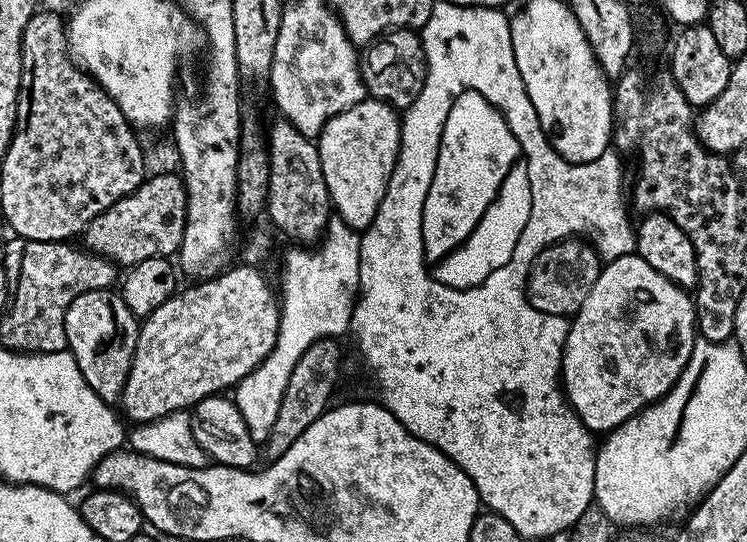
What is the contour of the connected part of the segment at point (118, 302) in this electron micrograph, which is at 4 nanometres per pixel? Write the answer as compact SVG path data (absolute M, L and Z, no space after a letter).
M99 288L90 290L86 294L78 294L78 298L74 298L74 302L70 302L66 310L67 351L71 352L73 358L77 360L77 366L90 388L108 405L115 405L119 401L122 390L126 386L139 333L138 317L130 310L130 306L126 306L126 302L122 302L119 291L112 288Z

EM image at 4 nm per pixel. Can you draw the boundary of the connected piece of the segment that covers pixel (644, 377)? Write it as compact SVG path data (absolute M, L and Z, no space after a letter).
M635 254L631 256L619 256L617 260L607 261L601 267L598 274L598 282L594 282L594 287L590 289L590 295L586 298L586 302L582 302L582 306L576 311L575 316L571 317L568 325L568 337L564 343L564 353L562 354L562 362L560 363L562 391L567 396L573 410L578 414L578 418L593 434L607 434L622 422L629 420L631 416L647 408L649 404L654 403L656 400L661 400L672 389L674 382L678 382L678 378L682 374L686 362L690 362L690 354L697 339L696 305L693 297L685 289L678 287L674 282L670 282L670 278L658 274L658 270L654 270L654 266L650 266L650 262L646 262L641 256Z

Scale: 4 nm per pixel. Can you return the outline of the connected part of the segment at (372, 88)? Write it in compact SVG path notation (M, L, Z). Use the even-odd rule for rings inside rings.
M393 28L391 32L383 32L367 45L362 56L362 75L364 77L364 91L371 99L381 100L392 105L397 110L406 110L422 94L424 79L428 73L428 63L424 57L424 44L419 35L410 28Z

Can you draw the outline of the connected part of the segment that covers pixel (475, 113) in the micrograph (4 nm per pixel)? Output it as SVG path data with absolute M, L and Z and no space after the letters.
M474 86L472 92L464 92L464 96L446 110L438 144L436 158L430 176L432 192L440 194L440 198L448 198L452 206L456 206L456 236L470 238L476 230L474 222L478 222L480 212L492 198L506 166L512 158L532 158L528 152L516 152L522 148L522 140L514 132L510 120L510 108L492 100L484 88Z

